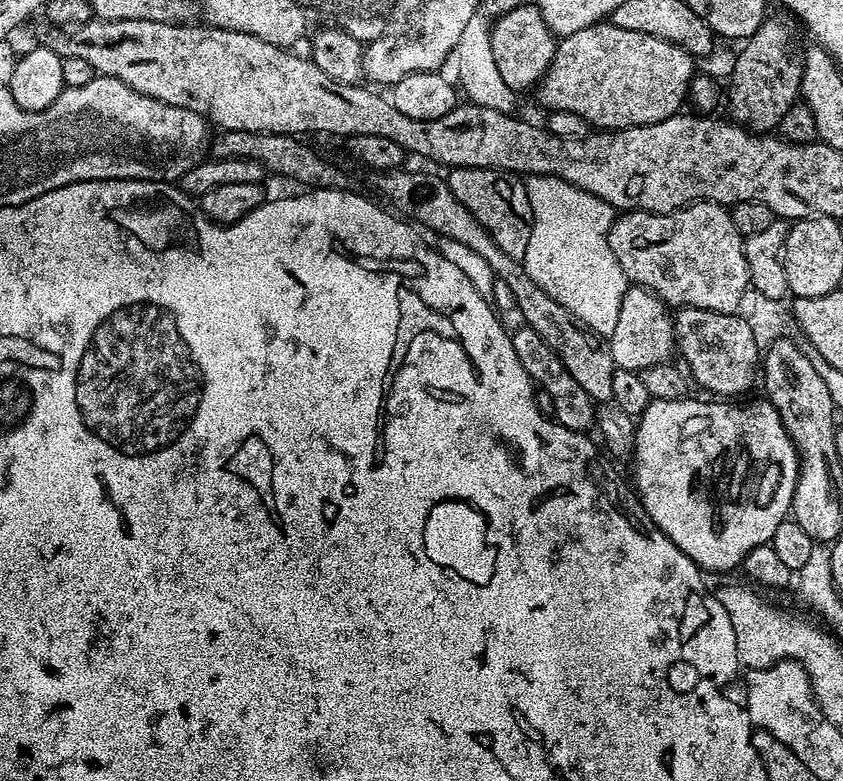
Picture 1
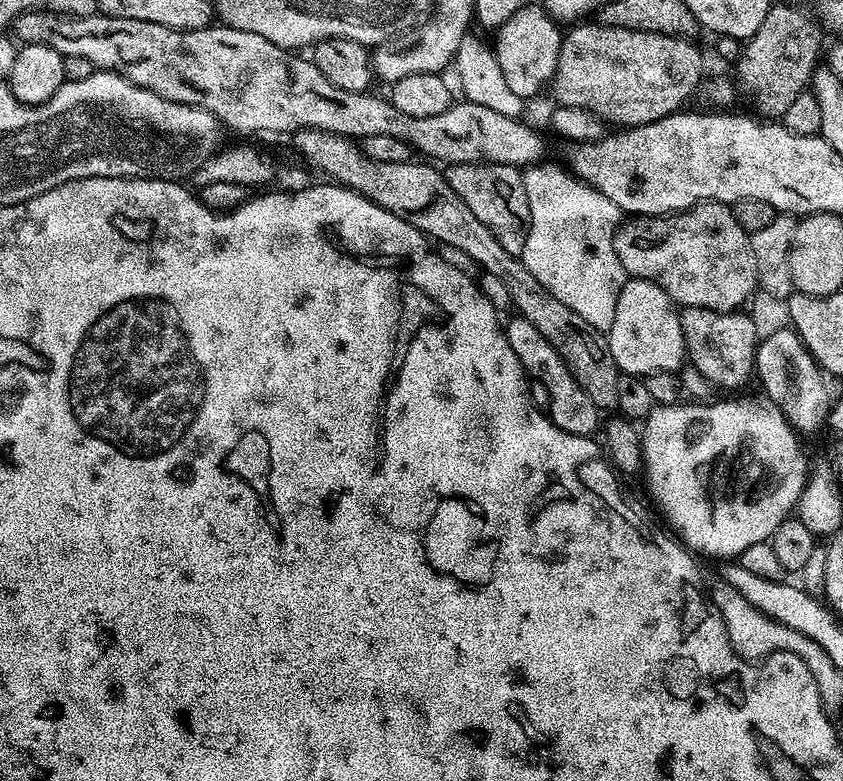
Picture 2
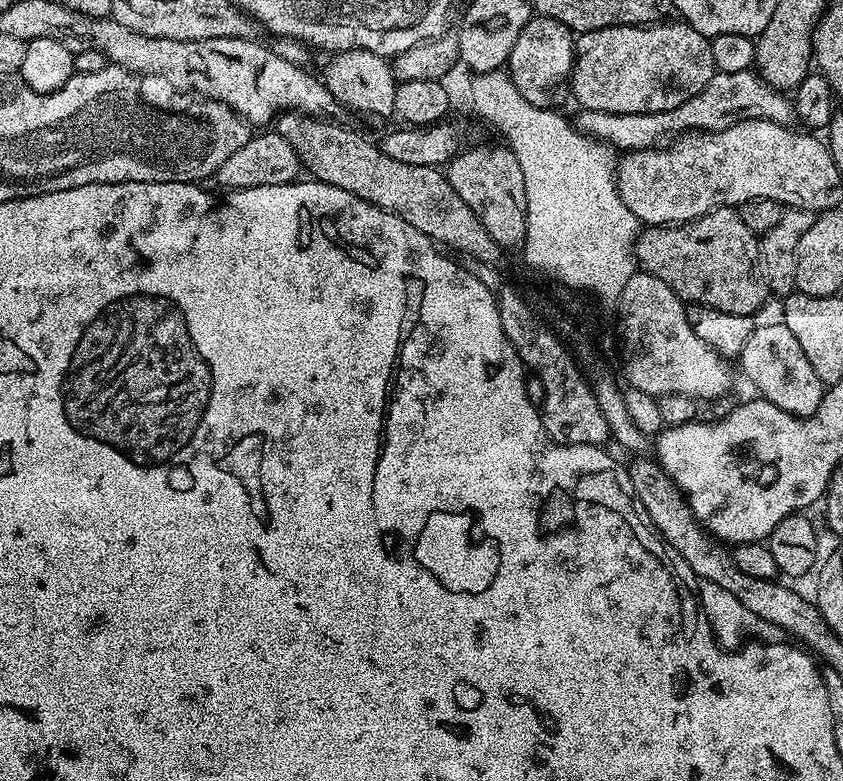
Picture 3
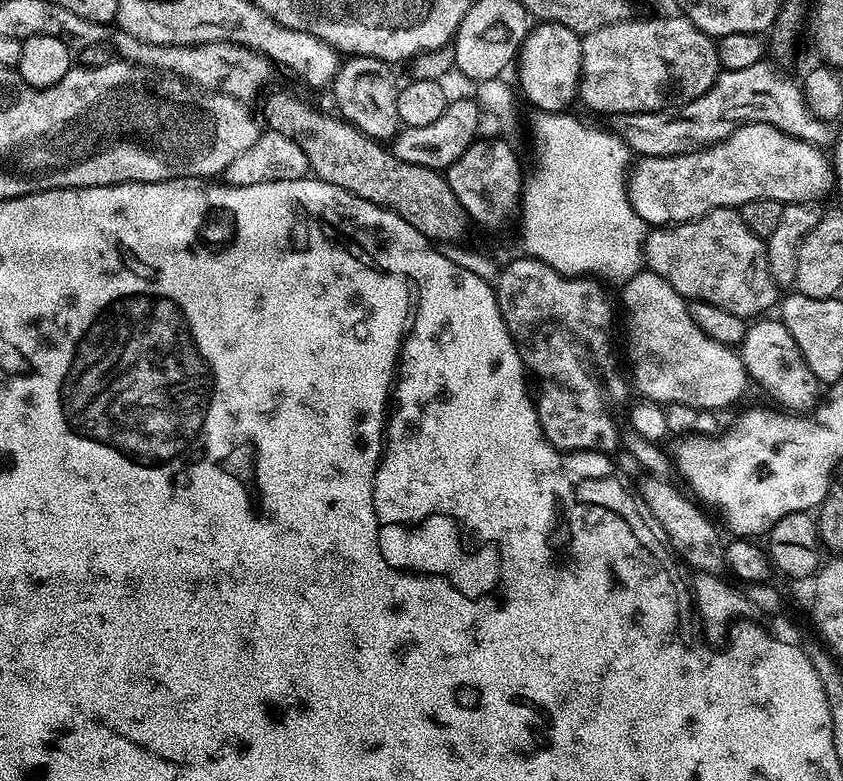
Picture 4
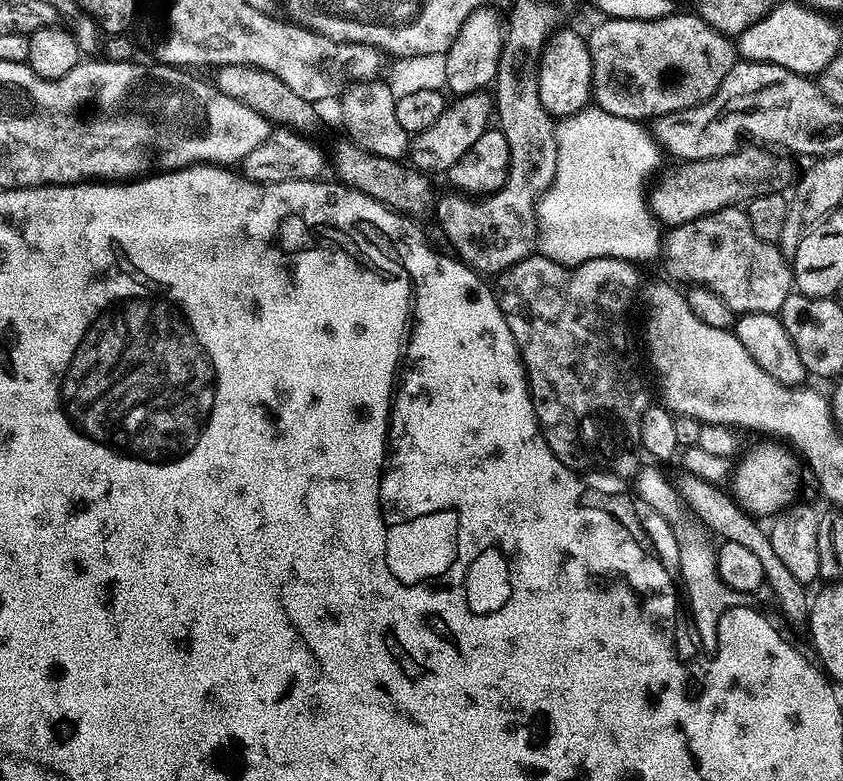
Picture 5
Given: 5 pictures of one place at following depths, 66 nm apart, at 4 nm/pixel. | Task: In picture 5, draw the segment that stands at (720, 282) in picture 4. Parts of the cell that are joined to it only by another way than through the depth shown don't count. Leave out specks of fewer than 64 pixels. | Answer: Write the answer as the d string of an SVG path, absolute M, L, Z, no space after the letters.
M740 206L723 208L708 216L700 216L697 220L669 227L662 240L663 260L664 268L669 272L667 275L673 281L684 286L708 288L718 294L718 298L722 298L722 302L726 302L726 306L730 306L730 310L737 314L779 313L782 302L786 302L786 298L794 290L791 263L780 253L777 245L762 242L762 238L758 238L758 234L750 230L750 218Z

